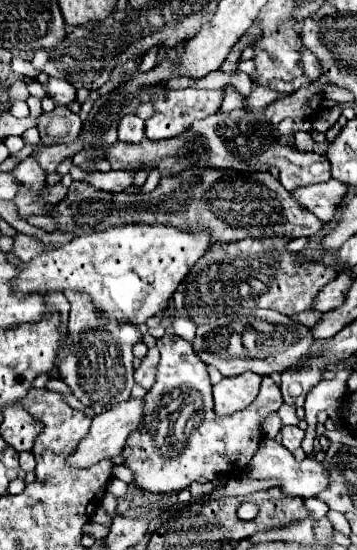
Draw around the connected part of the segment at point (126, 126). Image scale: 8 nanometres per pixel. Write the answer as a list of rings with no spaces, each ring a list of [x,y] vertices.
[[[127,115],[117,127],[117,135],[125,143],[139,143],[145,137],[145,121],[137,115]]]

